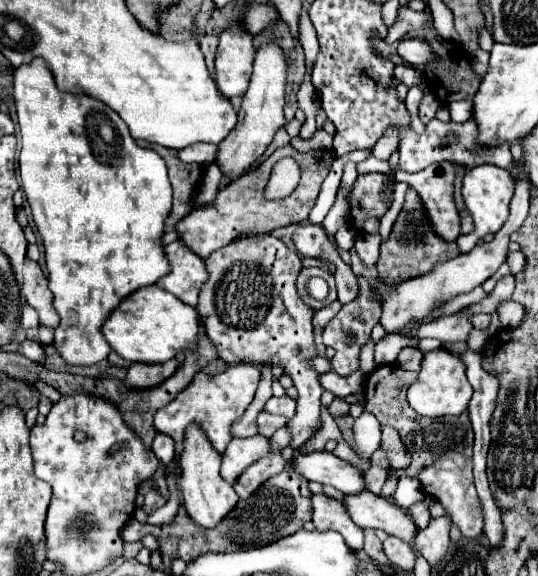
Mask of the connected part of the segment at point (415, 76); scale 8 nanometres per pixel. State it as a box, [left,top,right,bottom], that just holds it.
[394,66,424,88]

